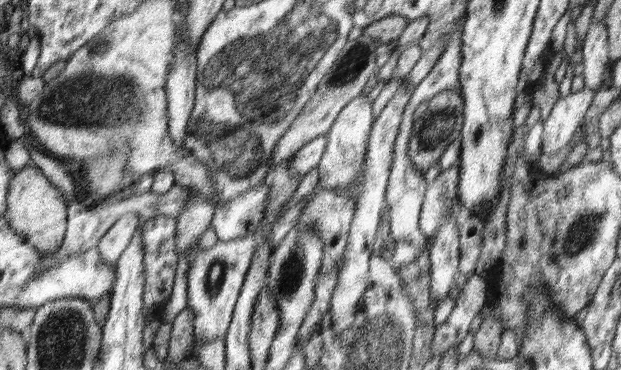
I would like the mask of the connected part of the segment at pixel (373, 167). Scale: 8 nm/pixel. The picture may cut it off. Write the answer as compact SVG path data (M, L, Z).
M406 78L403 80L400 89L394 93L394 98L388 102L386 108L374 120L371 128L367 153L365 156L364 182L361 193L357 198L356 210L349 228L347 245L344 251L343 265L340 267L340 274L332 299L329 312L333 322L333 333L335 337L341 337L343 332L353 323L358 303L366 292L366 280L368 277L368 260L373 254L373 244L381 225L381 210L386 206L385 194L388 184L388 177L392 162L394 162L394 146L396 137L402 122L404 109L416 87L408 87Z

